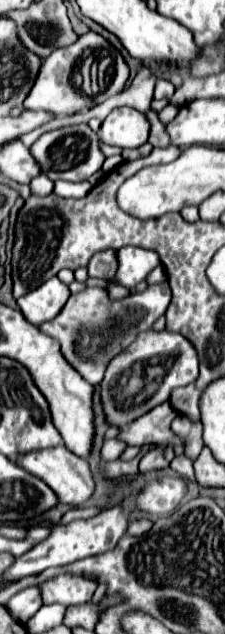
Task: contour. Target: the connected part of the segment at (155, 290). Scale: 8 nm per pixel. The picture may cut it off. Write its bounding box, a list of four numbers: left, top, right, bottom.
[38,282,170,386]

